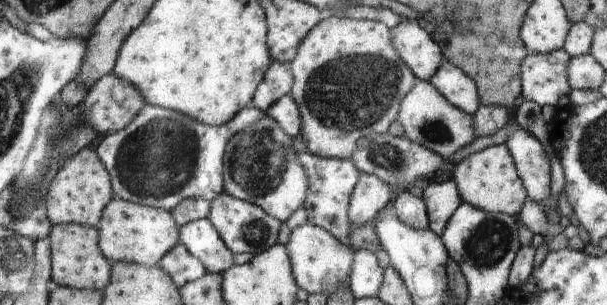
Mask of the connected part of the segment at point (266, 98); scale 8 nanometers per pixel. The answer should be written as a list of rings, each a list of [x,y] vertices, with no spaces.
[[[273,61],[265,71],[263,80],[253,95],[252,107],[266,112],[272,104],[290,94],[293,86],[294,79],[290,73],[289,65]]]

